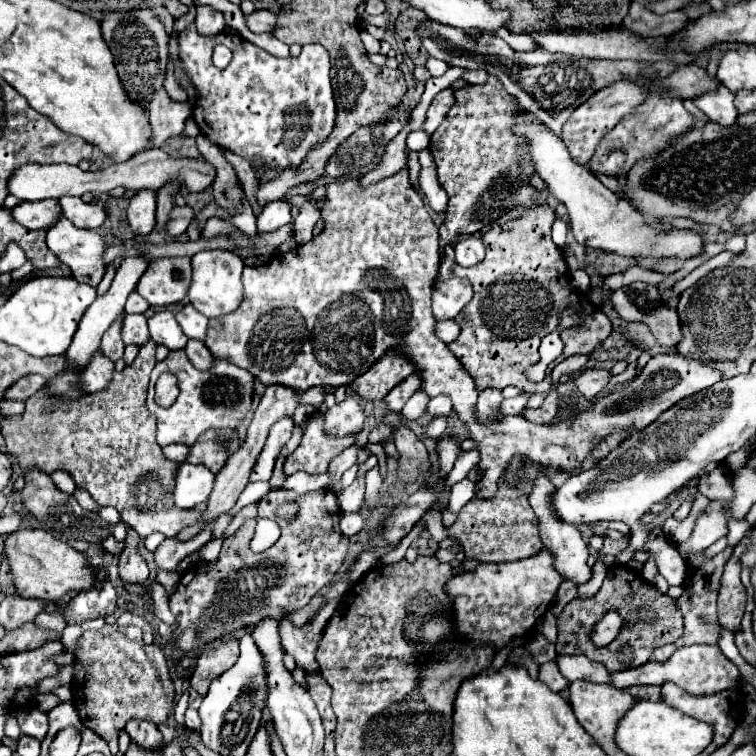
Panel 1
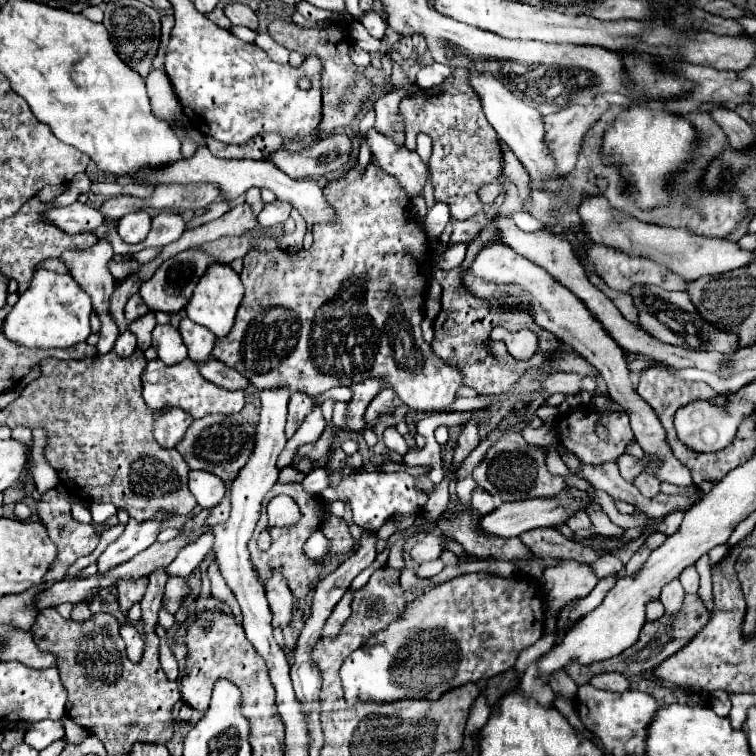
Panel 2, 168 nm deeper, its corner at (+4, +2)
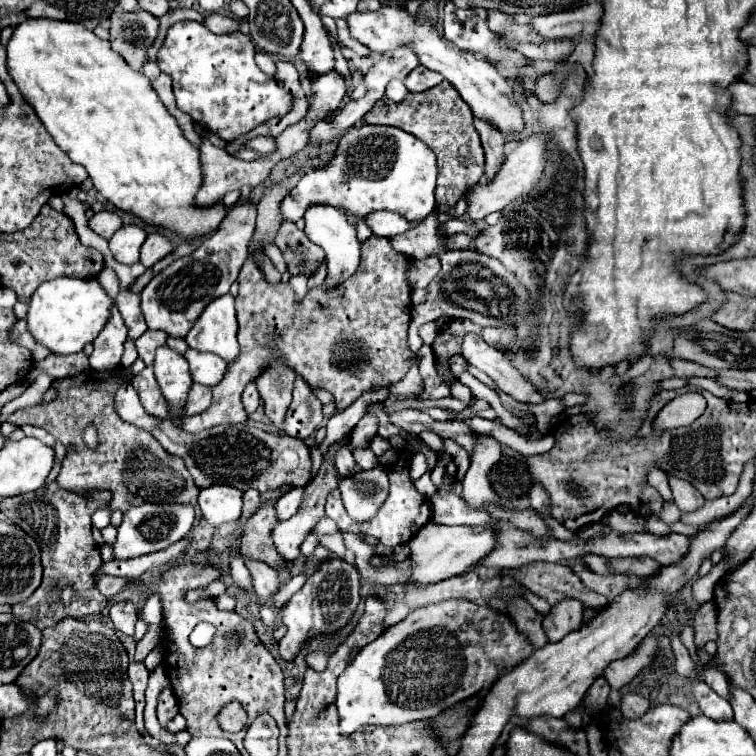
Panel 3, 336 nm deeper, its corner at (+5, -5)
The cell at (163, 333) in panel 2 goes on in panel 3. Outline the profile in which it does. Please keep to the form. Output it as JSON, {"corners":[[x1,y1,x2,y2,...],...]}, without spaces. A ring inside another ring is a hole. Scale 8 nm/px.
{"corners":[[167,344,159,346,153,368,163,396,173,406,173,410,181,410,185,404,185,392,189,392,193,382,185,356]]}

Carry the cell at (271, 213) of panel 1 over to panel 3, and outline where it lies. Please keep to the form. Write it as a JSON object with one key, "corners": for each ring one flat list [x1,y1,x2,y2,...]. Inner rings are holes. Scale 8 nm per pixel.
{"corners":[[361,124,343,134,329,166,313,168,299,180,299,184,281,200,279,212,283,220,297,222,303,218,305,206,321,202,339,210,349,210,357,216,389,210,411,222,419,222,435,210,435,180,435,154,419,138,393,126]]}

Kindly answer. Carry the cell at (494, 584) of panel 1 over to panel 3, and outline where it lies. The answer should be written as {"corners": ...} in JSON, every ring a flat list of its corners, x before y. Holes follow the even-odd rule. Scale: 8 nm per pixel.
{"corners":[[445,600,439,604,417,608,409,612,405,620,387,628,377,640,363,646,349,662,345,672,337,678,335,704,341,720,341,734,353,734,353,730,367,724,391,726,435,718,445,708,477,694,483,688,491,688,499,676,513,670,533,652,535,646,515,626,515,622,503,622,503,614,493,612,487,604,475,604,469,600]]}

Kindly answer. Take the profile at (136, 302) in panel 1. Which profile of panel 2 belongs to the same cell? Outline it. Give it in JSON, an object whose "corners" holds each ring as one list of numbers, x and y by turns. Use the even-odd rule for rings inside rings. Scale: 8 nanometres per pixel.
{"corners":[[132,295,132,297,128,299,128,303,126,303,126,309,124,309,126,319,132,323,132,321,136,321,138,317,142,317,142,315,146,315,146,313,148,313,148,307,146,307,146,303,142,301,142,297,140,297,140,295]]}

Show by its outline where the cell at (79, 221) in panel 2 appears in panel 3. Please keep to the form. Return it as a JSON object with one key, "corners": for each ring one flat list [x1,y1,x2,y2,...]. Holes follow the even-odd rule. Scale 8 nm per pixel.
{"corners":[[101,210,101,212,97,212,97,214,93,214,91,218,89,218,89,228,93,230,93,232,97,232,99,236,103,236,103,238,111,238,113,234,115,234,115,230,119,230,123,226,123,222,121,222,121,218,115,214,115,212,107,212,107,210]]}

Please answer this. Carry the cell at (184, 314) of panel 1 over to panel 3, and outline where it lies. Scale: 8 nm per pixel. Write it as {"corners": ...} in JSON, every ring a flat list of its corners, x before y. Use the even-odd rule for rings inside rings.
{"corners":[[189,346,185,352,185,358,189,362,193,382,201,382,205,386,215,386,225,374,227,362,223,358,219,358,217,354,195,350]]}

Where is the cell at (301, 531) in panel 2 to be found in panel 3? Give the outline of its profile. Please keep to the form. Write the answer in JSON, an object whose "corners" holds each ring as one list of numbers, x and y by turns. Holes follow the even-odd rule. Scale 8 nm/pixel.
{"corners":[[275,498,263,502,261,508,253,514,253,518,249,518,247,528,245,528,249,538,241,538,241,554,245,558,261,560,269,564,271,568,279,570,279,568,285,568,285,560,275,550,273,540,271,540,271,532,279,524,275,504,277,504]]}

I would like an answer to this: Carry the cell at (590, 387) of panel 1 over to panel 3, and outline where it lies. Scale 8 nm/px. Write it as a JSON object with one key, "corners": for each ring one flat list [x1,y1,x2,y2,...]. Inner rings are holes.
{"corners":[[467,334,461,352,471,366,483,370,499,386,499,390,503,390,517,402,537,404,547,400,545,394,533,386,533,382,519,374,519,370,511,364,505,352,489,346,481,336]]}

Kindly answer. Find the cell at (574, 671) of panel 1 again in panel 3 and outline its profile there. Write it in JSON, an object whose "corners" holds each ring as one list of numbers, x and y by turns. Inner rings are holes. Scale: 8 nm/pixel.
{"corners":[[627,692,621,696,621,712,625,718,639,718,641,714,645,714,645,710,651,708,651,702,645,700,639,694]]}

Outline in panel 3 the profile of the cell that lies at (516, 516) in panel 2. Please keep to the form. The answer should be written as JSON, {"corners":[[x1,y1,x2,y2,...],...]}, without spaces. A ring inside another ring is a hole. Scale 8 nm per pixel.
{"corners":[[427,522,411,540,411,578,417,584,433,584,449,576,461,574,479,560,483,560,497,546,497,530,491,524,485,526,439,526]]}

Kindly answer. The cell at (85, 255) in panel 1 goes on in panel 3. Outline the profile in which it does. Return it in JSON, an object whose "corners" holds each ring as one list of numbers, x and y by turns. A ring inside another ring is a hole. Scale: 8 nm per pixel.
{"corners":[[111,306,111,316,105,324,105,328,95,338,93,354,89,356,89,364,93,370,111,370,113,366,119,366,121,354,123,354,123,342,127,340,127,328,123,324,123,318,117,310,117,306]]}

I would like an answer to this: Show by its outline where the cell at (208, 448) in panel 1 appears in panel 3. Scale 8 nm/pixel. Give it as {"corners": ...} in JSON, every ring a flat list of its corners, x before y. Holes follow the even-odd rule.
{"corners":[[163,420,153,436,169,454,185,460,187,470,199,488,227,484,239,490,255,488,259,492,269,492,281,488,283,484,307,486,311,480,311,456,305,442,285,434,271,434,267,432,267,426,259,430,247,424,221,424,197,434,189,434,177,430,169,420]]}

